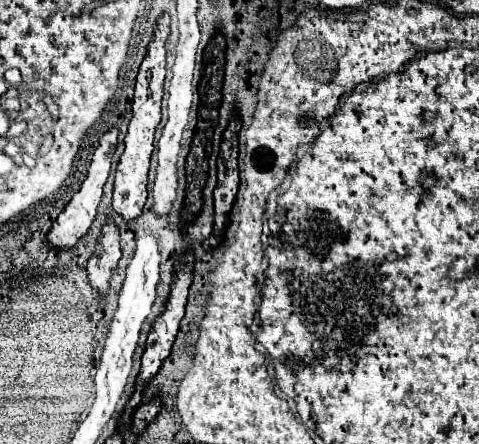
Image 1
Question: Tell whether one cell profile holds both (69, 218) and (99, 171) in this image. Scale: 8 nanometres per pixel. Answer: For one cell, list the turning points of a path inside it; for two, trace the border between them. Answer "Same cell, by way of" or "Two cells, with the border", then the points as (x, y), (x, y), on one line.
Same cell, by way of (80, 198)

